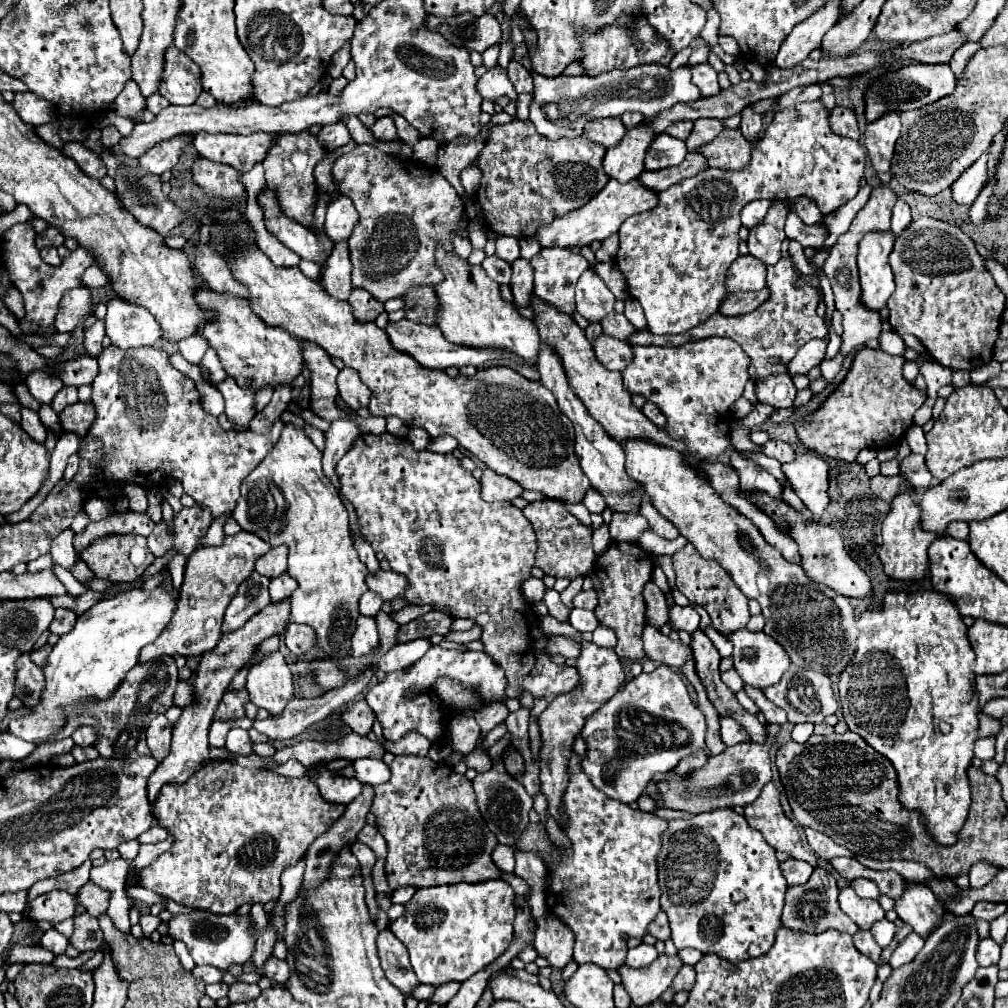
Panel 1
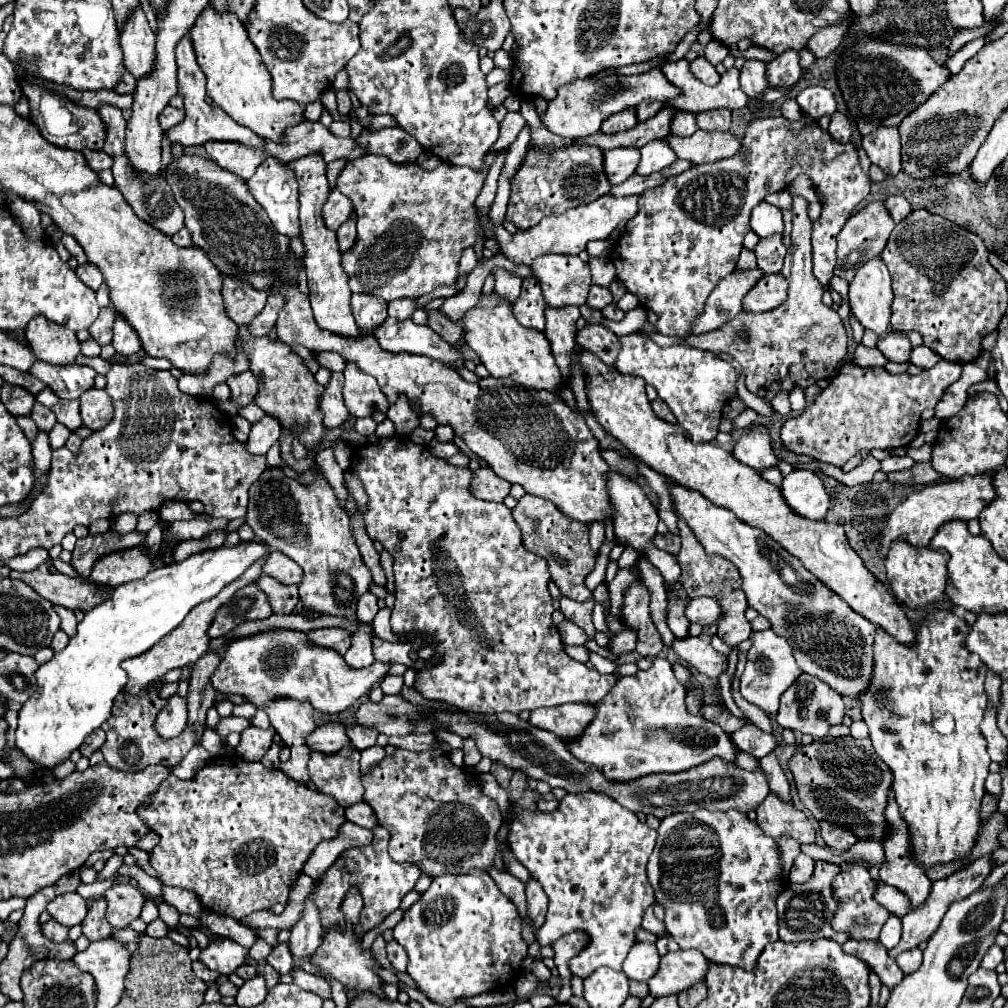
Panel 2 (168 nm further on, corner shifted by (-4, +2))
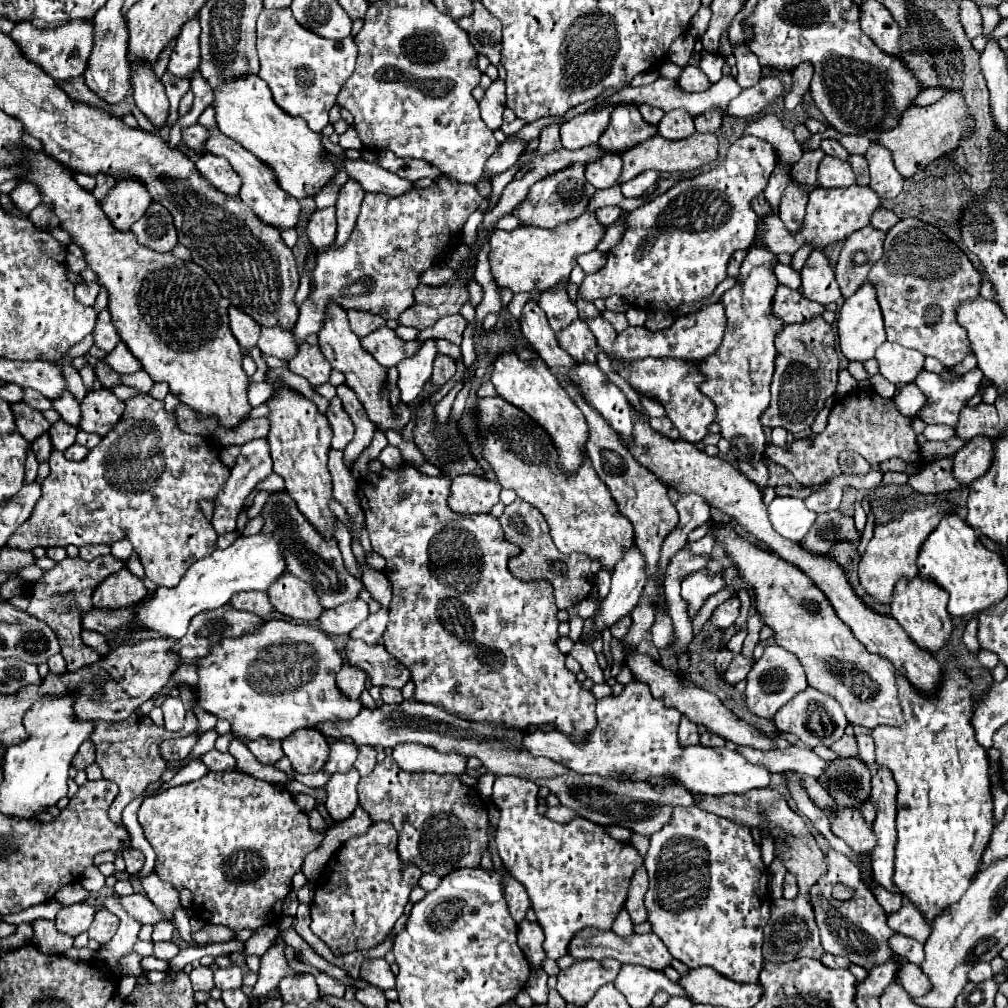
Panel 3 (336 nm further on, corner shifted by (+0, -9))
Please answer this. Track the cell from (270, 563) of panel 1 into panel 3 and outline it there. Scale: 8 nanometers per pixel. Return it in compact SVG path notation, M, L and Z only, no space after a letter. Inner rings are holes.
M292 574L282 576L282 580L276 580L268 588L270 602L274 608L290 618L298 620L316 620L322 612L322 606L318 602L318 594L314 588Z

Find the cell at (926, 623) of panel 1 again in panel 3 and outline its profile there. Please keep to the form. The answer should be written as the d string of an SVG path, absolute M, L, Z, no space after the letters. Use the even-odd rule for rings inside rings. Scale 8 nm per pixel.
M948 658L946 664L942 664L942 672L940 672L940 684L934 692L920 692L918 688L914 688L904 676L896 674L896 686L898 686L898 698L902 704L902 714L904 714L904 724L902 728L898 726L878 726L872 728L872 738L876 744L876 764L882 764L884 768L890 768L894 782L898 786L898 818L896 818L896 830L898 830L898 844L896 844L896 870L894 870L894 884L898 886L898 890L908 898L908 902L912 902L914 906L918 906L918 910L922 914L926 914L928 918L936 918L938 914L942 914L950 904L958 902L962 898L962 894L968 890L972 876L980 864L980 856L990 840L992 828L994 828L994 812L992 812L992 796L990 796L990 778L988 778L988 754L986 750L976 742L974 736L974 726L972 726L972 706L974 706L974 694L976 694L976 684L972 682L972 678L966 674L966 670L962 668L962 662L958 658Z

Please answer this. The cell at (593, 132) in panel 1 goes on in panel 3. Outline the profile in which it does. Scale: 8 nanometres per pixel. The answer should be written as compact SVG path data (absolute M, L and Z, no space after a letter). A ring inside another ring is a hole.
M618 106L610 116L606 132L600 136L598 146L612 152L632 148L656 134L656 126L646 124L636 106Z

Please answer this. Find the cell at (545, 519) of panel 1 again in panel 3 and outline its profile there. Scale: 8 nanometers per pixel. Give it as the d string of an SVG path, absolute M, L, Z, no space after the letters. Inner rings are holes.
M516 498L516 502L506 506L504 514L500 516L500 524L504 528L506 540L520 546L520 550L522 550L518 556L510 558L510 562L508 562L508 568L516 578L522 578L522 580L544 578L544 580L552 582L556 606L560 610L570 610L572 606L576 606L590 594L590 590L594 586L594 576L590 570L590 564L592 564L590 556L580 554L580 552L574 552L574 554L558 552L556 544L550 540L548 524L540 510L536 510L522 498Z

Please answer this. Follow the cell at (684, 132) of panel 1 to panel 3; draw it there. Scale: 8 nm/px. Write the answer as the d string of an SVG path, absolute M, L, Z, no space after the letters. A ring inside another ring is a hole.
M684 110L666 112L656 128L658 128L658 134L666 140L684 140L696 132L694 118Z

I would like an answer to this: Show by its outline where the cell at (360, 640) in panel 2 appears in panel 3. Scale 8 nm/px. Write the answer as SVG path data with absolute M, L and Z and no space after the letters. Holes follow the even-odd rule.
M344 664L336 676L336 682L338 682L338 688L350 696L350 698L360 698L362 690L364 690L364 684L366 684L366 672L362 672L360 668L356 666L350 666L350 664Z

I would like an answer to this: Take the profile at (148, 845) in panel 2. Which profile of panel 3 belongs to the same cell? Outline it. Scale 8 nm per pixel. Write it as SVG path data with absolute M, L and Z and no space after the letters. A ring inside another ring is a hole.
M126 848L122 850L122 858L126 862L126 872L138 872L144 864L144 854L138 848Z

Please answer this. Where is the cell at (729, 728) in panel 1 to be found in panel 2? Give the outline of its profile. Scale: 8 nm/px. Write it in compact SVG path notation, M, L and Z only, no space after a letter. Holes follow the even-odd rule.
M744 725L742 729L738 729L736 733L730 735L730 739L734 741L734 745L744 751L750 753L758 759L762 759L764 755L772 753L778 747L778 741L772 733L766 733L754 725Z

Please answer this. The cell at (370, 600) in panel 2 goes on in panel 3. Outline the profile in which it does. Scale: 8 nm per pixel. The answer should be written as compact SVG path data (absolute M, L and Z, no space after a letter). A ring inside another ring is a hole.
M354 600L340 604L332 610L324 610L318 618L320 628L326 634L350 634L368 616L368 604L364 600Z

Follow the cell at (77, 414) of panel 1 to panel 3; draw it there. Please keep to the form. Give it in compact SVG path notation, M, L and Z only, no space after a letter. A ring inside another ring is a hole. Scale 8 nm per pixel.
M102 388L86 394L80 408L82 408L80 430L106 436L114 428L114 424L120 420L124 412L124 402L118 400L110 390Z

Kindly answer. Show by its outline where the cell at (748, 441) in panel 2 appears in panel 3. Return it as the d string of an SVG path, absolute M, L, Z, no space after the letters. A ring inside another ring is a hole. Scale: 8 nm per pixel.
M750 246L748 256L740 266L736 286L728 290L720 302L726 308L728 326L724 332L722 346L698 364L706 376L700 386L702 392L716 404L716 422L722 428L722 436L732 444L732 454L742 462L762 462L768 446L766 434L760 424L760 414L770 402L770 380L774 372L774 336L782 330L782 320L770 314L770 304L778 280L772 272L776 256L762 246Z

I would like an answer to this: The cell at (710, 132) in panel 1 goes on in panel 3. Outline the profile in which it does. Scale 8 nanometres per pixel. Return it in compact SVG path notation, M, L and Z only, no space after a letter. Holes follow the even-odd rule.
M708 110L700 116L694 118L694 124L696 124L696 132L718 132L720 126L722 126L722 114L718 110Z

